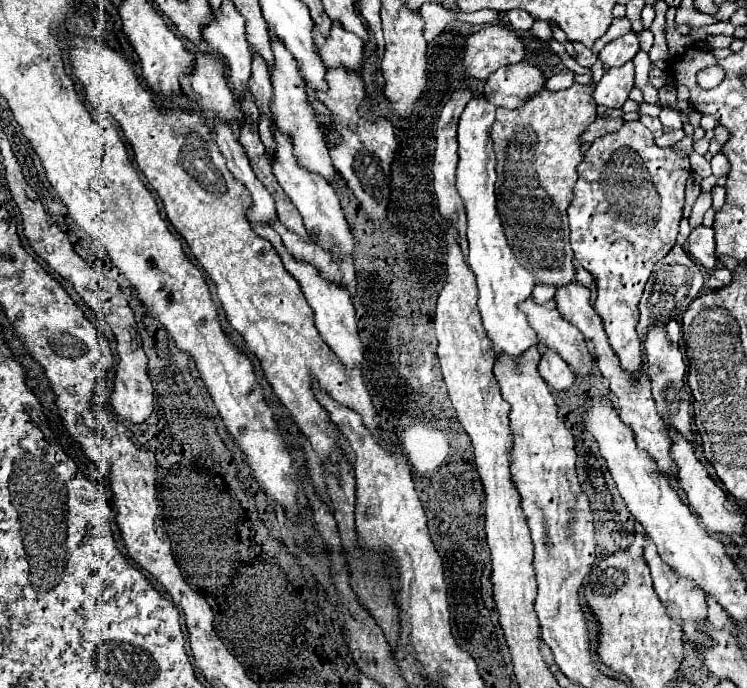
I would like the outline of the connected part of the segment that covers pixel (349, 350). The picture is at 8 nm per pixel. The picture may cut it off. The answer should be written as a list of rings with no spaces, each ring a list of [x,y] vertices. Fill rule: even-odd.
[[[252,222],[252,230],[258,232],[262,238],[266,238],[274,250],[278,252],[278,256],[282,258],[282,264],[286,266],[286,270],[298,280],[302,292],[304,292],[304,298],[308,300],[310,308],[314,310],[314,322],[316,322],[316,328],[318,332],[322,334],[324,342],[334,350],[334,354],[350,368],[354,366],[362,366],[364,364],[364,352],[362,352],[362,342],[358,338],[358,330],[356,330],[356,318],[354,318],[354,306],[350,302],[350,292],[346,286],[342,284],[336,284],[336,282],[330,282],[328,278],[322,276],[322,272],[314,266],[314,264],[308,264],[308,262],[300,262],[296,260],[288,250],[286,246],[282,244],[282,240],[278,238],[278,232],[272,228],[272,226],[266,226],[266,224],[258,224],[258,222]]]

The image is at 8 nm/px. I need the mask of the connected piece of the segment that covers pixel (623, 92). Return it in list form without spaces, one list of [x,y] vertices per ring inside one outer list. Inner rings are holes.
[[[628,62],[620,68],[610,68],[594,88],[592,96],[598,106],[622,108],[622,104],[628,100],[632,86],[634,86],[634,64]]]

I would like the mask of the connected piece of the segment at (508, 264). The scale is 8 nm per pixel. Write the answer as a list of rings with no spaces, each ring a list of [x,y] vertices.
[[[480,94],[472,98],[458,122],[458,170],[456,170],[456,188],[464,200],[466,214],[468,214],[468,266],[476,274],[480,298],[478,310],[482,314],[484,330],[492,342],[496,358],[510,356],[520,358],[532,346],[538,344],[538,336],[534,328],[528,324],[526,314],[518,308],[518,302],[530,298],[532,288],[536,286],[536,278],[518,264],[512,248],[504,236],[498,210],[496,210],[496,156],[492,150],[490,128],[494,122],[496,108],[486,102],[486,96]]]

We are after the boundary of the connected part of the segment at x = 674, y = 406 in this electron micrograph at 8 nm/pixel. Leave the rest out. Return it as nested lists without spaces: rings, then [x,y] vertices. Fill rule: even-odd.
[[[658,326],[658,328],[650,328],[650,332],[646,334],[646,358],[648,358],[648,376],[652,382],[652,396],[656,400],[656,410],[660,414],[660,418],[664,422],[670,422],[670,426],[674,426],[676,430],[682,430],[682,434],[686,434],[690,440],[694,438],[692,430],[690,430],[690,408],[692,408],[692,394],[688,390],[688,384],[684,380],[686,374],[686,362],[684,362],[684,354],[680,352],[678,344],[672,344],[666,338],[666,328]]]

